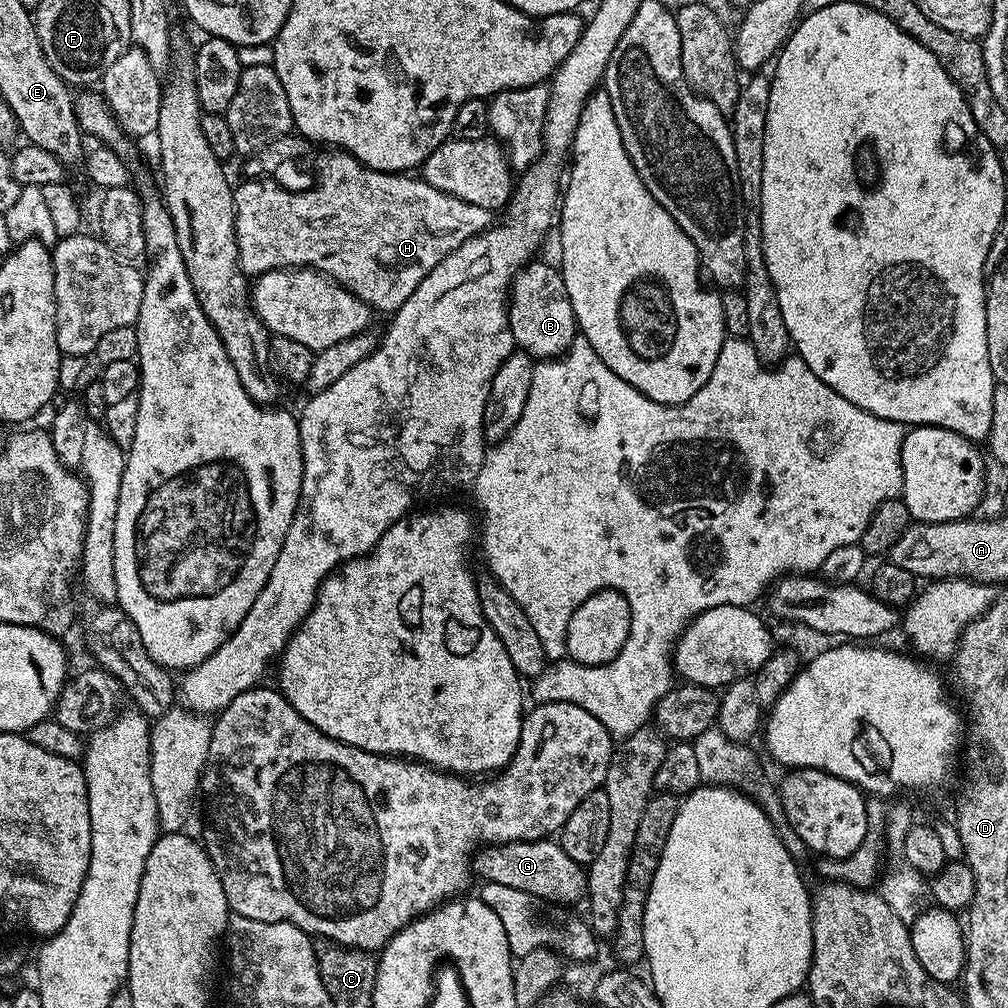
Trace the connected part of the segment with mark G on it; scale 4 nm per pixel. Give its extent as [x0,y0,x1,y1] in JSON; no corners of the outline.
[471,840,587,902]

